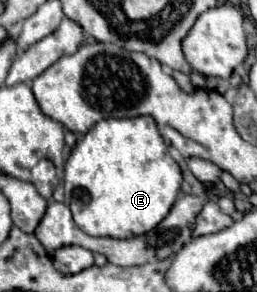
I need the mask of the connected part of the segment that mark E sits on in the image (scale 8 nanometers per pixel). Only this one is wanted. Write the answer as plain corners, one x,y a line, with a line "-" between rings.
152,117
132,119
102,119
72,147
64,165
64,191
66,203
74,215
76,225
94,237
128,239
152,231
170,211
182,185
178,163
170,157
168,145
158,133

